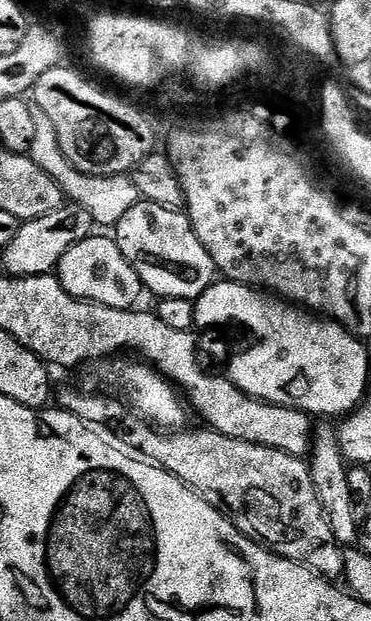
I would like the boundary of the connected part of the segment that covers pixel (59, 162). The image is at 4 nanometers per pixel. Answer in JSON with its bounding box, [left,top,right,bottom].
[27,106,139,228]

